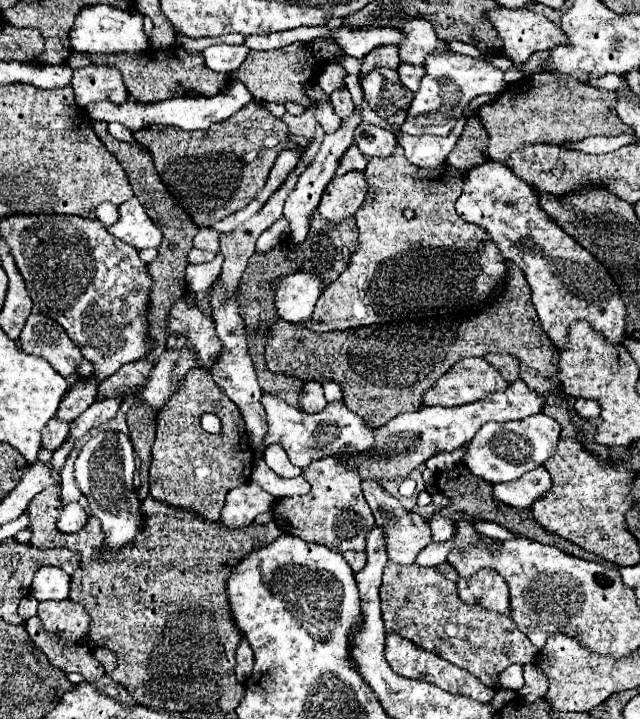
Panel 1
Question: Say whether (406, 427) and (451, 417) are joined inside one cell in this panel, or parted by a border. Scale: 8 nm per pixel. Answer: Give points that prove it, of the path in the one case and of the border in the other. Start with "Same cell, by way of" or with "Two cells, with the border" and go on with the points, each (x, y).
Same cell, by way of (428, 418)

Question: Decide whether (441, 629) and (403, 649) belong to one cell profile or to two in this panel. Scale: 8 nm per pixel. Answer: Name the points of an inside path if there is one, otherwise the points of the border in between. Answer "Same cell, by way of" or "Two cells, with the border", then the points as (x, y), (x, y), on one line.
Two cells, with the border (387, 633), (403, 636), (416, 644), (416, 646), (428, 652), (433, 652), (440, 656), (440, 658), (460, 668), (465, 668), (470, 674), (473, 674)

